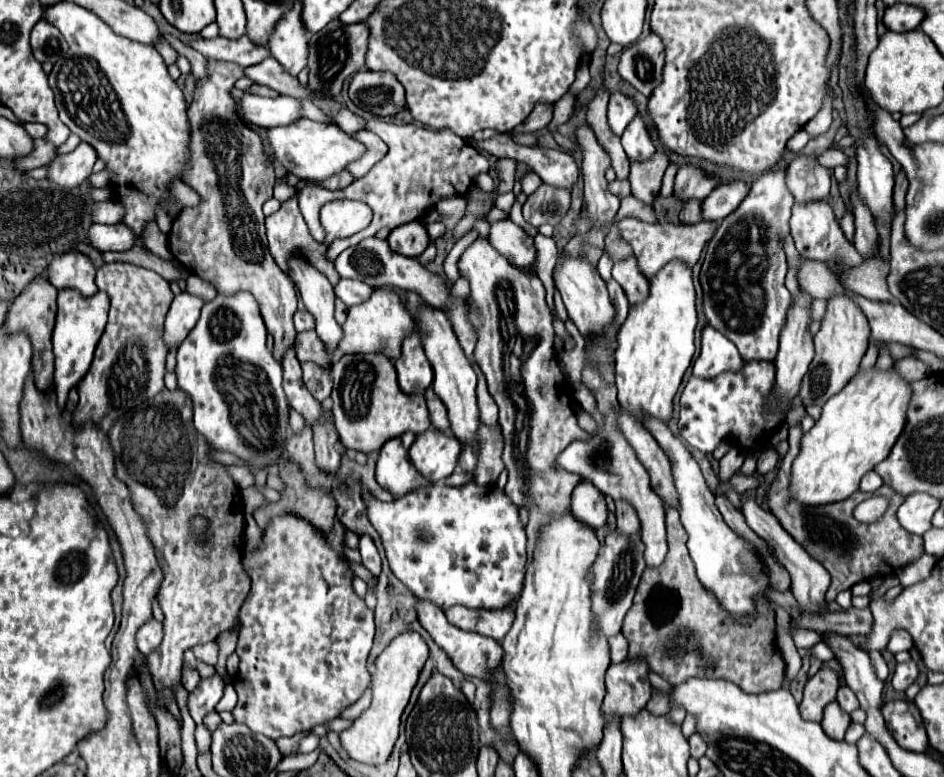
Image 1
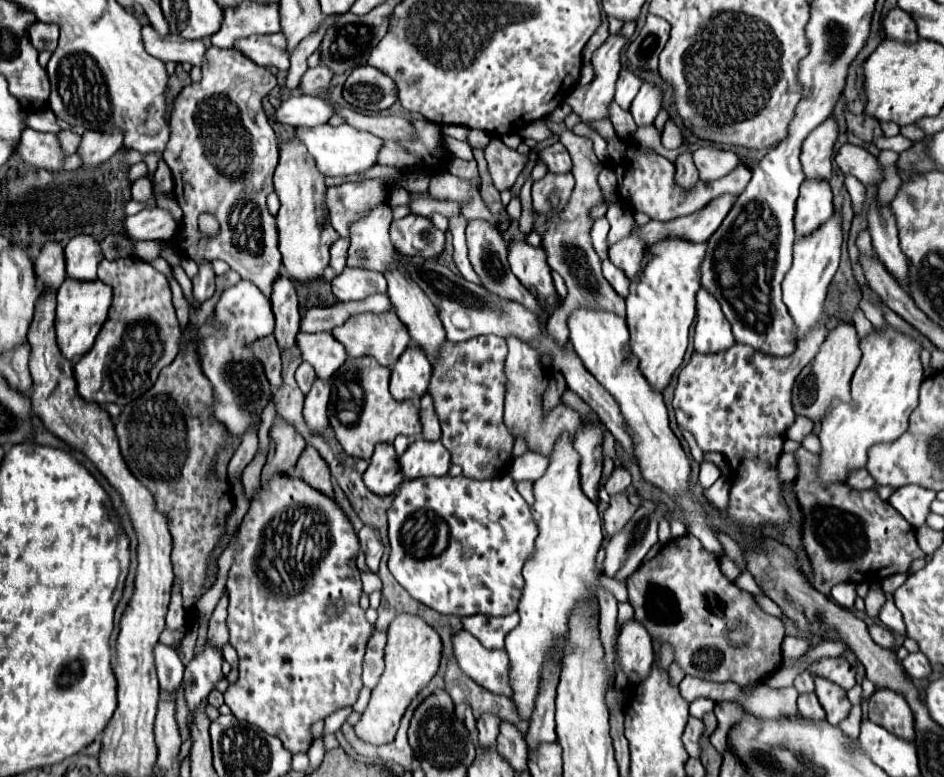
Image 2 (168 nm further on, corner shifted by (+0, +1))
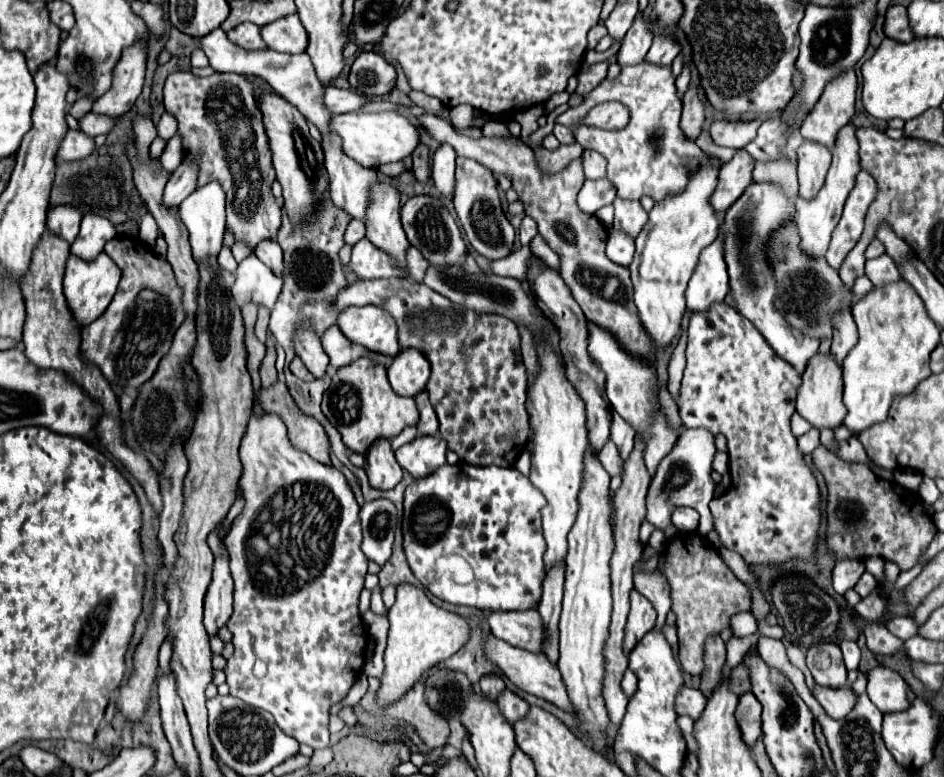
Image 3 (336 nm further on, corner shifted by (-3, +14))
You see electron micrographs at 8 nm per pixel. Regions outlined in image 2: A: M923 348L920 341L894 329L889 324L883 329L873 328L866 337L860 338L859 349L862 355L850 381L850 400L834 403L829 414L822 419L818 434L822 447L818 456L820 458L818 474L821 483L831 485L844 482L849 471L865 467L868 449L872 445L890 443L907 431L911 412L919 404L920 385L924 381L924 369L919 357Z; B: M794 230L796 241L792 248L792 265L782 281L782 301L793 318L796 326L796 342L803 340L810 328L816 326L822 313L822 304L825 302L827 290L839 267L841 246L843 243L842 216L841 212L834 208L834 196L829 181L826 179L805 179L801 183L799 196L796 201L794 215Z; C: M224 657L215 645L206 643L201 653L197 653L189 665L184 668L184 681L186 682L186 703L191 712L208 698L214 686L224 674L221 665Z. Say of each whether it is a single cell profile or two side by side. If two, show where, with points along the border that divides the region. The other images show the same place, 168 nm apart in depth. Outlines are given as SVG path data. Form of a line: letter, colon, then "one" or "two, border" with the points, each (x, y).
A: one
B: two, border (834, 208), (828, 218), (811, 232), (797, 237)
C: one

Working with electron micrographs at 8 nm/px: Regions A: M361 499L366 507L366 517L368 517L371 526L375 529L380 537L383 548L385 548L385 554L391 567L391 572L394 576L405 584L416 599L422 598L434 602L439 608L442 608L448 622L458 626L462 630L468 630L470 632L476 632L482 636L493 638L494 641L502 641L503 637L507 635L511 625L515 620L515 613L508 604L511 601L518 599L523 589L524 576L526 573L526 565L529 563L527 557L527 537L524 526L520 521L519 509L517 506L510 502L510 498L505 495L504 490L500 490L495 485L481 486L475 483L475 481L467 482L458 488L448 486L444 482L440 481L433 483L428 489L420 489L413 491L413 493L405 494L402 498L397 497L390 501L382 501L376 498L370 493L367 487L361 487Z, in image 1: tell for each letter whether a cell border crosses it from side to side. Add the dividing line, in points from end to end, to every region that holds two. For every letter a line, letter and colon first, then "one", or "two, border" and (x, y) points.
A: two, border (506, 607), (470, 608), (455, 604), (443, 610)

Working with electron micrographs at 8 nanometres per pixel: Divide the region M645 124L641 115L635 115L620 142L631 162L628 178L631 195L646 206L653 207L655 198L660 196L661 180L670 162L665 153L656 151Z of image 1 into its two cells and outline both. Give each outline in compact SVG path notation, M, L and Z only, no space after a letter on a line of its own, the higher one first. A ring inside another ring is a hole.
M635 115L633 121L629 123L629 127L620 137L625 154L631 163L649 161L656 152L650 136L651 133L645 124L641 115Z
M656 151L649 161L631 163L628 178L631 195L646 206L653 207L655 198L660 196L661 180L669 163L667 155L661 151Z

